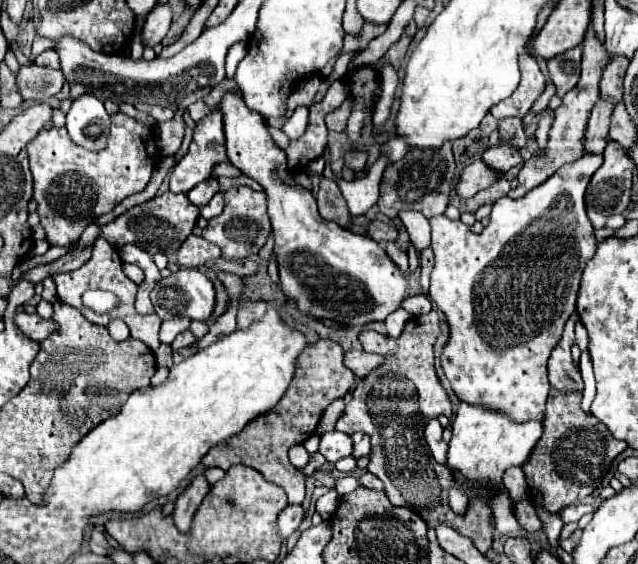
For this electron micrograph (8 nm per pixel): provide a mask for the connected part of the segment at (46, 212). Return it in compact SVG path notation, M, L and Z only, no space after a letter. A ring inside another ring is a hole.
M121 111L113 113L107 149L99 153L77 147L65 127L41 129L39 135L27 145L27 151L35 181L33 199L37 201L41 227L45 229L49 245L61 247L75 243L87 225L113 211L125 197L143 191L151 179L157 163L155 157L159 153L155 127Z

